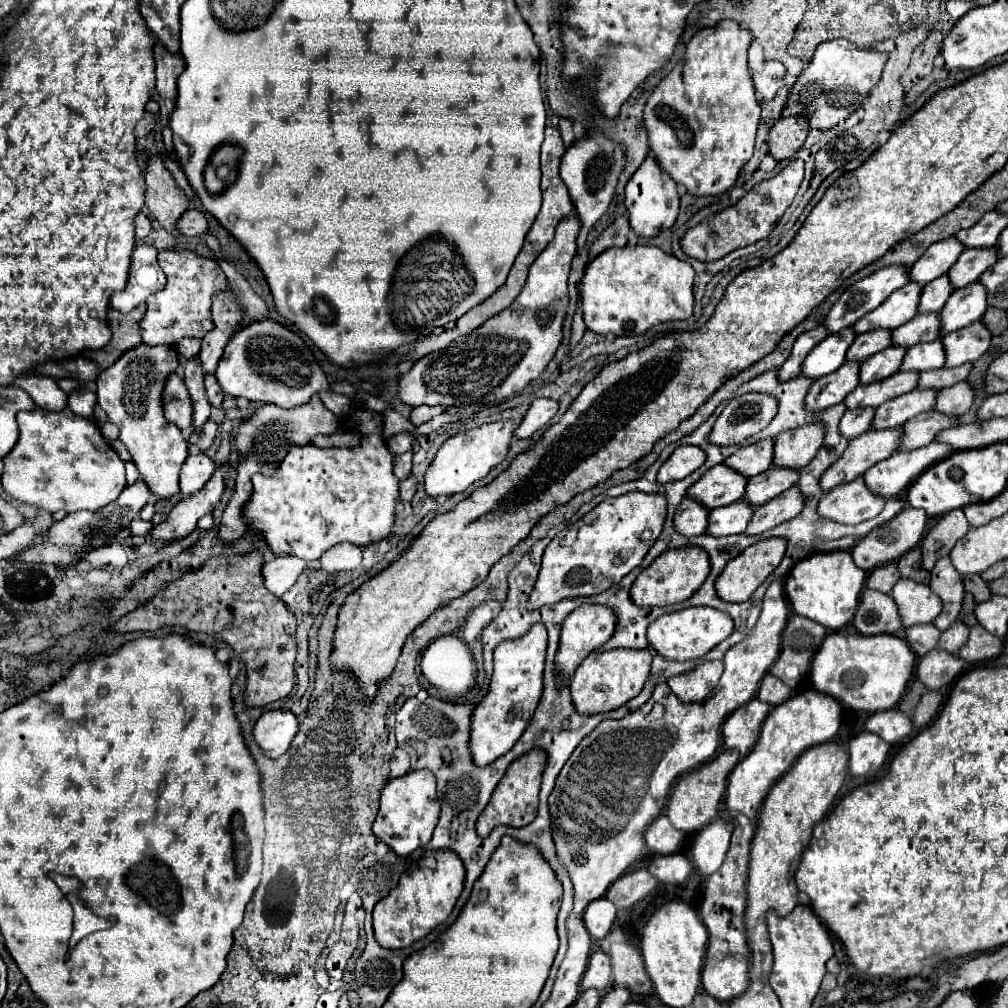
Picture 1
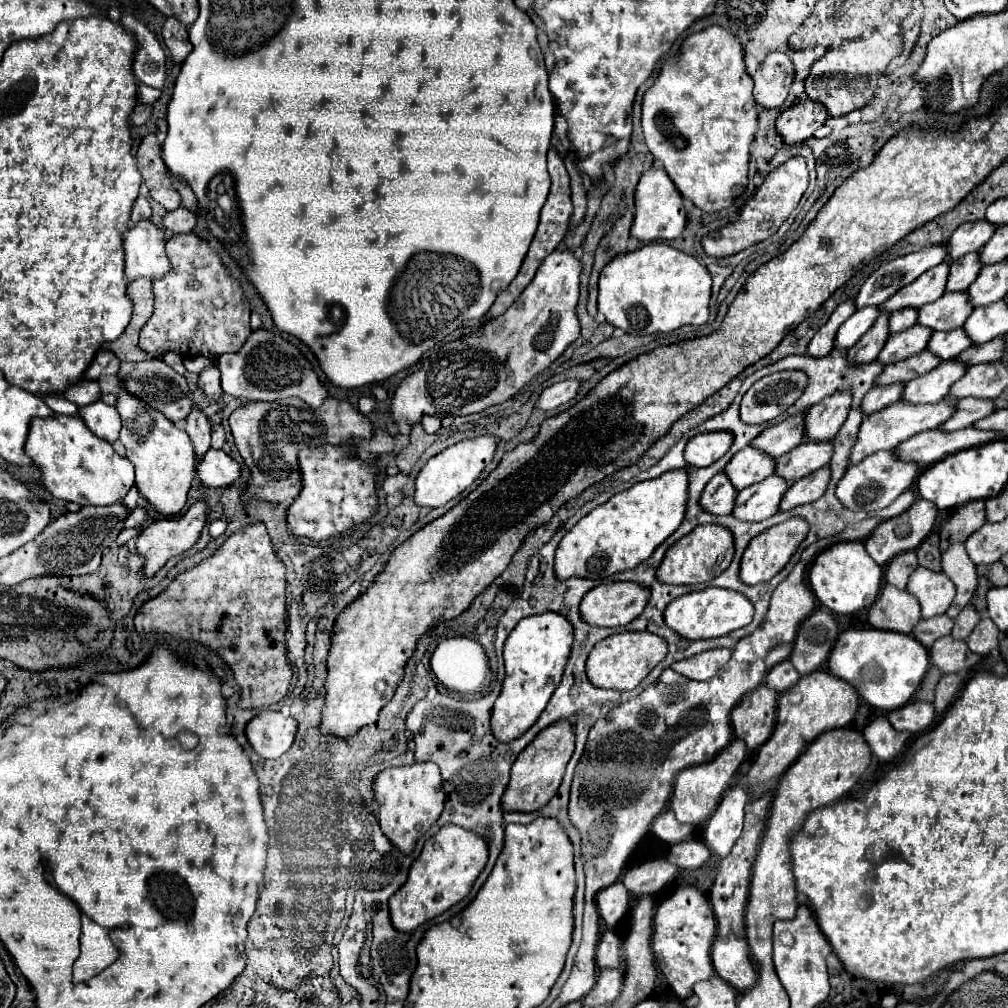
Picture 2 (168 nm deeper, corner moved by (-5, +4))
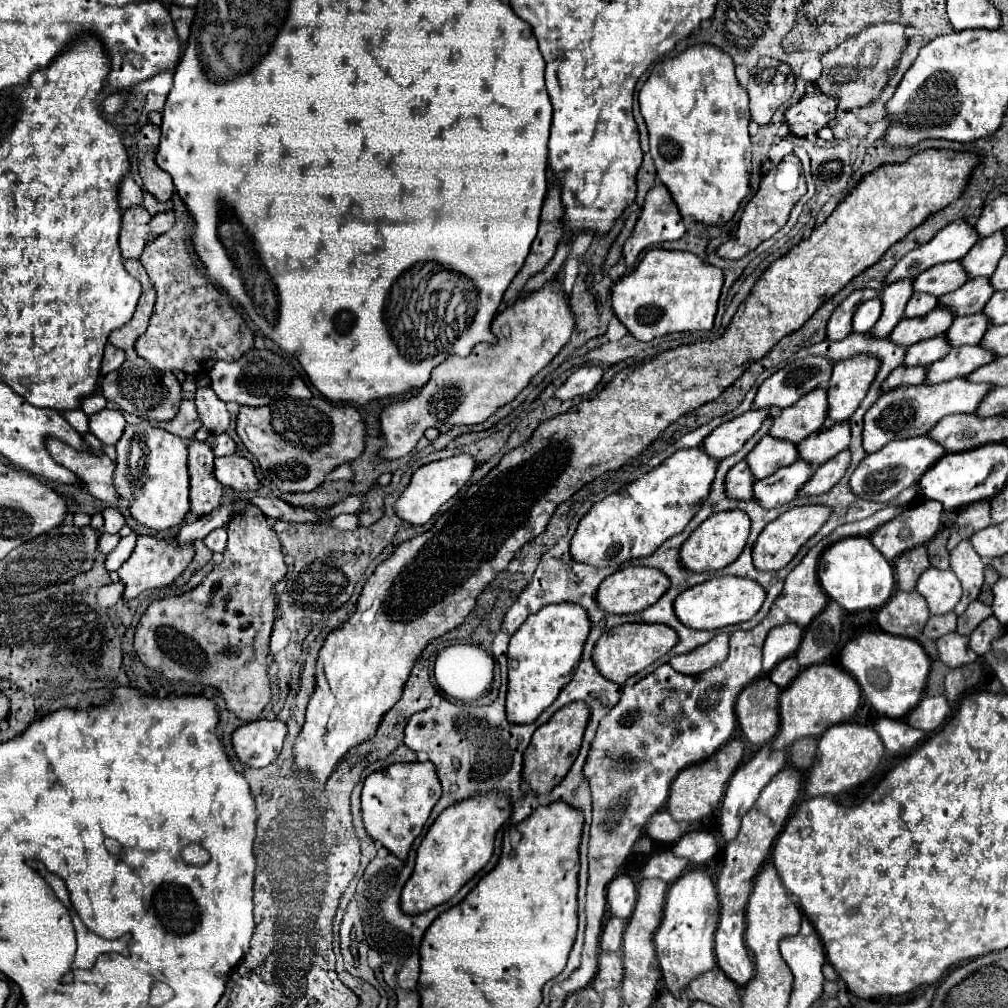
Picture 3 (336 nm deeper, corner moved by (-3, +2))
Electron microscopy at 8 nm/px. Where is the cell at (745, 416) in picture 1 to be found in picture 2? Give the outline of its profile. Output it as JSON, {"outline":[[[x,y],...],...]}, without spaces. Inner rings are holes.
{"outline":[[[783,370],[757,380],[741,400],[741,420],[747,424],[763,424],[795,404],[807,388],[803,370]]]}

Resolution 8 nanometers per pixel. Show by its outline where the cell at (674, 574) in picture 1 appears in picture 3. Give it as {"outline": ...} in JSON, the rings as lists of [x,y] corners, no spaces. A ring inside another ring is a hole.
{"outline":[[[741,510],[731,512],[717,512],[711,518],[707,518],[681,546],[679,560],[681,566],[691,572],[715,572],[731,562],[737,560],[737,556],[743,552],[743,546],[749,538],[749,518]]]}

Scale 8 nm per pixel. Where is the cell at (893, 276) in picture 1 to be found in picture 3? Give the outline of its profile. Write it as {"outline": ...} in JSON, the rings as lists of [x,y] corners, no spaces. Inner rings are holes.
{"outline":[[[963,220],[951,222],[941,232],[937,232],[931,242],[905,254],[905,258],[901,258],[897,266],[893,266],[889,278],[885,278],[883,288],[893,282],[899,282],[901,278],[917,278],[923,270],[935,264],[961,260],[977,240],[979,238],[973,232],[973,226]]]}

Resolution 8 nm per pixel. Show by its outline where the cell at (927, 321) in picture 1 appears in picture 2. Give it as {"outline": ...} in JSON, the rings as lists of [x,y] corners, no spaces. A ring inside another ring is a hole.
{"outline":[[[947,292],[939,300],[919,308],[919,324],[931,330],[953,330],[965,324],[971,316],[973,304],[969,302],[969,292]]]}

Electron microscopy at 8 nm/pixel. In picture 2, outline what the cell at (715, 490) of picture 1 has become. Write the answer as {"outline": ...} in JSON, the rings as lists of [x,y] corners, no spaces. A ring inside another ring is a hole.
{"outline":[[[747,446],[731,458],[731,462],[727,464],[725,470],[731,476],[731,484],[735,484],[735,488],[743,490],[743,488],[775,474],[775,466],[777,466],[777,460],[773,456],[769,456],[767,452],[763,452],[759,448]]]}

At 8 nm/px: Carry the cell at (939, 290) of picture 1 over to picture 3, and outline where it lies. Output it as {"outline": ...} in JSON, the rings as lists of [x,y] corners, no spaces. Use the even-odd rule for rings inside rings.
{"outline":[[[997,232],[997,234],[991,234],[987,238],[979,240],[969,250],[969,254],[965,254],[965,258],[961,258],[961,266],[965,268],[967,276],[969,278],[975,278],[975,276],[989,278],[995,272],[1001,254],[1005,254],[1005,250],[1007,250],[1005,246],[1007,246],[1007,242],[1005,242],[1003,232]]]}

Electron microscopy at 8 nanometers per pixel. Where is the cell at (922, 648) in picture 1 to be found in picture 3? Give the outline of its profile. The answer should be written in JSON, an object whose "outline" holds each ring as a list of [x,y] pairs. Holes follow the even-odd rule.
{"outline":[[[949,612],[945,616],[931,616],[929,622],[925,624],[923,634],[931,640],[937,640],[949,632],[955,632],[955,628],[957,628],[957,616],[953,612]]]}

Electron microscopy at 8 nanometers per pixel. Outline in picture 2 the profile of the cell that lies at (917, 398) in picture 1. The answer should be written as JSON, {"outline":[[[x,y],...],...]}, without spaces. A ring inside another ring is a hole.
{"outline":[[[957,358],[943,360],[937,368],[933,368],[933,372],[927,372],[927,374],[907,382],[903,400],[917,402],[917,404],[939,402],[939,400],[943,400],[945,394],[949,394],[949,388],[967,372],[967,368],[969,366],[961,364]]]}

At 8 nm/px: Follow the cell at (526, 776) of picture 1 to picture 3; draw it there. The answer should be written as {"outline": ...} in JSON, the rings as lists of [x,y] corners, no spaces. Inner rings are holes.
{"outline":[[[573,702],[557,710],[549,722],[545,722],[533,732],[531,744],[523,756],[523,772],[521,772],[523,782],[527,782],[533,792],[547,794],[565,778],[573,760],[579,754],[579,746],[583,740],[583,730],[587,726],[587,720],[589,720],[589,706],[585,702]]]}

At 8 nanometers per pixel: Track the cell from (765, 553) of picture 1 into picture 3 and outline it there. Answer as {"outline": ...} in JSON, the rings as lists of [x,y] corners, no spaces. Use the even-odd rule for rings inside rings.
{"outline":[[[799,506],[799,508],[791,508],[785,514],[781,514],[781,518],[769,522],[763,532],[759,534],[757,542],[753,544],[753,564],[757,566],[757,570],[761,572],[777,572],[783,566],[787,566],[795,554],[799,552],[799,548],[819,532],[819,528],[827,522],[831,508],[827,506]]]}

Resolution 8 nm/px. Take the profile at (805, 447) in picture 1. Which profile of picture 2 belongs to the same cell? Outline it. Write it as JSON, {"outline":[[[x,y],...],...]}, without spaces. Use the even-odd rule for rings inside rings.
{"outline":[[[843,390],[811,406],[805,414],[805,434],[809,436],[809,440],[811,442],[833,440],[843,422],[847,420],[851,402],[853,402],[851,392]]]}

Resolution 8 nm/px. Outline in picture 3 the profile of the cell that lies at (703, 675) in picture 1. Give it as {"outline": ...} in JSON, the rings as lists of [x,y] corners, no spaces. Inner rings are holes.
{"outline":[[[717,634],[713,640],[695,648],[693,652],[673,656],[669,660],[669,664],[681,674],[697,676],[697,674],[703,674],[703,672],[723,664],[727,654],[729,654],[729,636],[727,634]]]}

